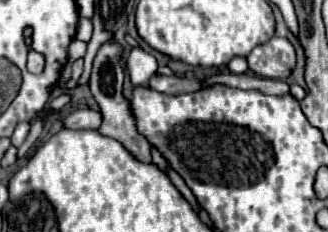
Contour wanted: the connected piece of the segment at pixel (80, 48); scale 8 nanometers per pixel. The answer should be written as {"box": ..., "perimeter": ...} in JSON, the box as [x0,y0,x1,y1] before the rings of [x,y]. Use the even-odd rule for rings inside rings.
{"box":[68,39,86,61],"perimeter":[[[72,39],[68,45],[68,61],[76,61],[78,57],[84,57],[84,53],[86,53],[86,43]]]}

